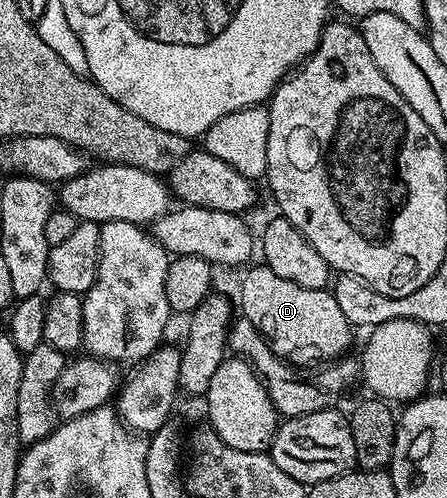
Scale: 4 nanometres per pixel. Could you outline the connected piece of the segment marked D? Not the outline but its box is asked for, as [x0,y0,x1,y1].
[238,263,352,367]

